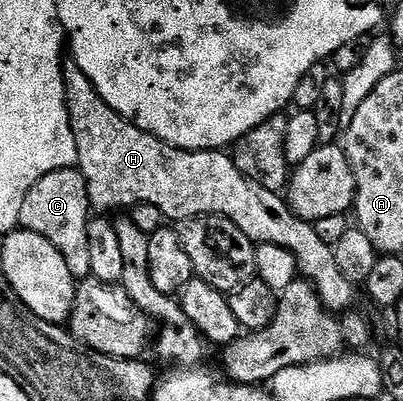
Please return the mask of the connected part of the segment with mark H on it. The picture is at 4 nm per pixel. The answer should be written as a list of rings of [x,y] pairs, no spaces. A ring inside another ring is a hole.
[[[68,60],[63,66],[63,82],[65,83],[65,95],[67,96],[67,110],[69,111],[69,123],[73,127],[73,139],[77,143],[77,166],[87,184],[87,194],[91,200],[91,208],[96,214],[110,214],[110,209],[115,211],[130,210],[133,205],[149,203],[161,211],[164,218],[182,223],[190,217],[228,217],[250,241],[259,245],[280,245],[285,247],[299,264],[300,274],[310,281],[311,286],[317,291],[321,303],[332,313],[339,315],[350,310],[356,303],[356,282],[345,279],[341,275],[341,267],[337,267],[335,250],[332,246],[317,235],[314,224],[310,221],[302,221],[295,214],[290,204],[279,193],[269,191],[257,183],[253,183],[235,166],[234,160],[226,152],[212,151],[209,149],[178,149],[145,131],[141,131],[133,123],[129,123],[89,83],[85,71],[77,67],[77,63]]]

